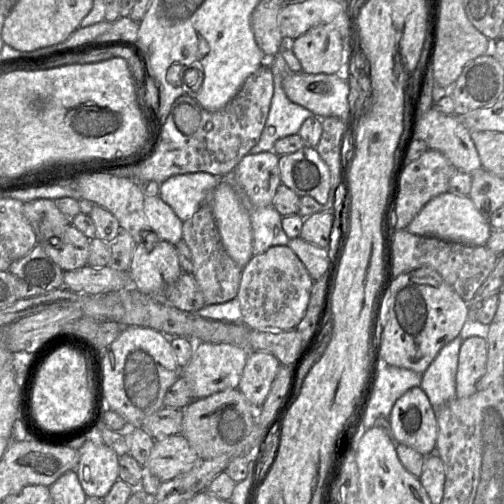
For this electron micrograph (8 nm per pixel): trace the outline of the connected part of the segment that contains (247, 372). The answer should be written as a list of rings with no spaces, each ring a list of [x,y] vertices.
[[[249,352],[237,389],[256,409],[266,400],[281,363],[271,353]]]

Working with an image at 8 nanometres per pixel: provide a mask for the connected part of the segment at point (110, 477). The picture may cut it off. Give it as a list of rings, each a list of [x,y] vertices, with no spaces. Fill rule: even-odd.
[[[87,440],[78,450],[79,461],[75,469],[79,482],[87,497],[104,498],[119,479],[119,456],[101,440]]]

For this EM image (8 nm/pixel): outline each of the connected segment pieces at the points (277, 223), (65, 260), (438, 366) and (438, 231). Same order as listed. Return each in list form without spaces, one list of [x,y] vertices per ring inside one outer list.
[[[251,205],[249,213],[253,232],[254,256],[266,252],[271,247],[289,244],[289,237],[282,227],[283,216],[273,205],[266,207]]]
[[[71,224],[67,227],[55,246],[47,243],[41,244],[45,252],[56,263],[56,265],[65,271],[72,271],[88,265],[90,253],[90,239]]]
[[[457,336],[444,346],[422,374],[420,387],[434,410],[456,397],[456,374],[462,343],[463,337]]]
[[[450,192],[431,199],[414,217],[406,230],[419,236],[432,236],[472,246],[485,246],[492,233],[488,219],[476,209],[469,196],[458,196]]]

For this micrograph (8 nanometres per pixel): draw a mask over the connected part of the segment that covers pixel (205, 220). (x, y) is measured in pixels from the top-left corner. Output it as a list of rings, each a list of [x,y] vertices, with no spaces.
[[[203,204],[191,218],[183,222],[182,240],[189,247],[192,260],[192,275],[199,285],[206,305],[225,303],[237,297],[242,269],[226,252],[216,221],[213,208]]]

